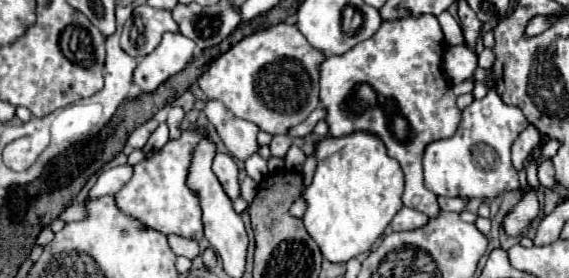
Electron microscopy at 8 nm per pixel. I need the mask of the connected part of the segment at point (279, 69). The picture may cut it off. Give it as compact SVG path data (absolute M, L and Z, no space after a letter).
M278 23L266 31L244 37L230 51L210 63L208 71L198 79L198 87L210 99L222 99L226 107L240 119L256 123L270 135L286 135L288 129L306 119L318 107L318 65L324 59L322 51L316 51L296 25Z

